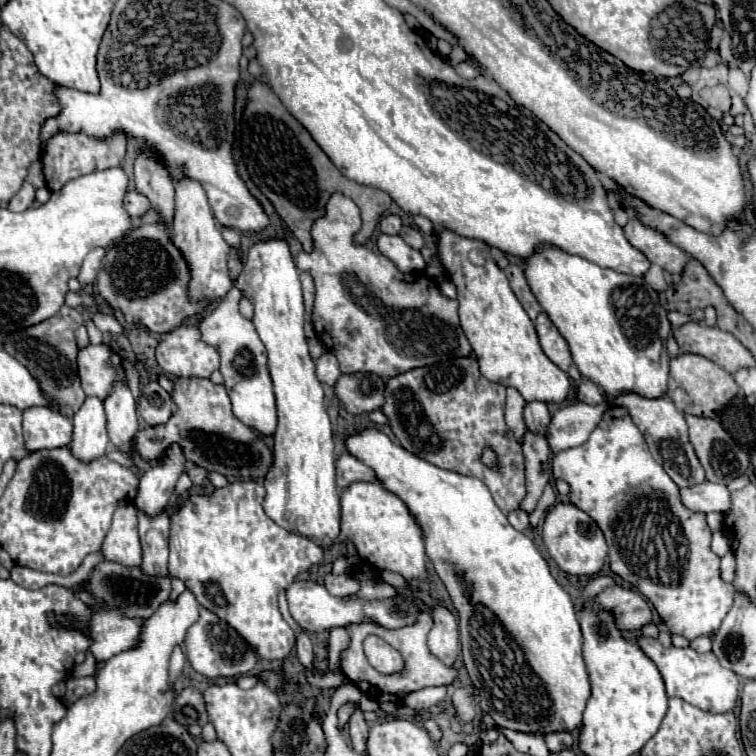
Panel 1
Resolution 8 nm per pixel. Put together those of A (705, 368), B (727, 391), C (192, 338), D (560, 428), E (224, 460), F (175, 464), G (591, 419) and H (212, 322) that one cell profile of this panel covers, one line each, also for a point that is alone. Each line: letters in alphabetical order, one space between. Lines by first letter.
A B
C
D G
E
F
H

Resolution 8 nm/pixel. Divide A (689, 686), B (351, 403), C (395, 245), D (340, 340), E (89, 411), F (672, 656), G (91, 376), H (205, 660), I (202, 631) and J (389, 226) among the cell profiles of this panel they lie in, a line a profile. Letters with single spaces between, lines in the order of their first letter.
A F
B
C
D
E
G
H I
J

